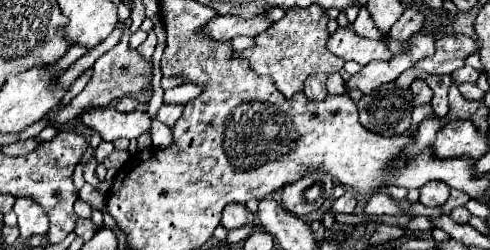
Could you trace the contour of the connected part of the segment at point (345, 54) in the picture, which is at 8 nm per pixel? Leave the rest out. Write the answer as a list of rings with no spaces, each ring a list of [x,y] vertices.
[[[352,24],[338,28],[330,34],[326,44],[336,56],[344,60],[354,60],[360,66],[366,66],[372,60],[390,60],[392,52],[382,40],[368,40],[354,32]]]

